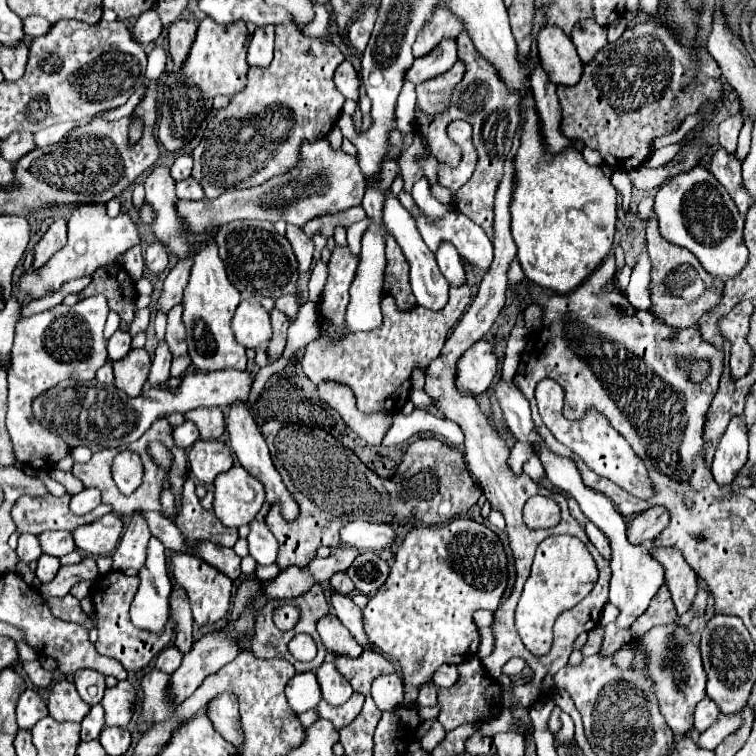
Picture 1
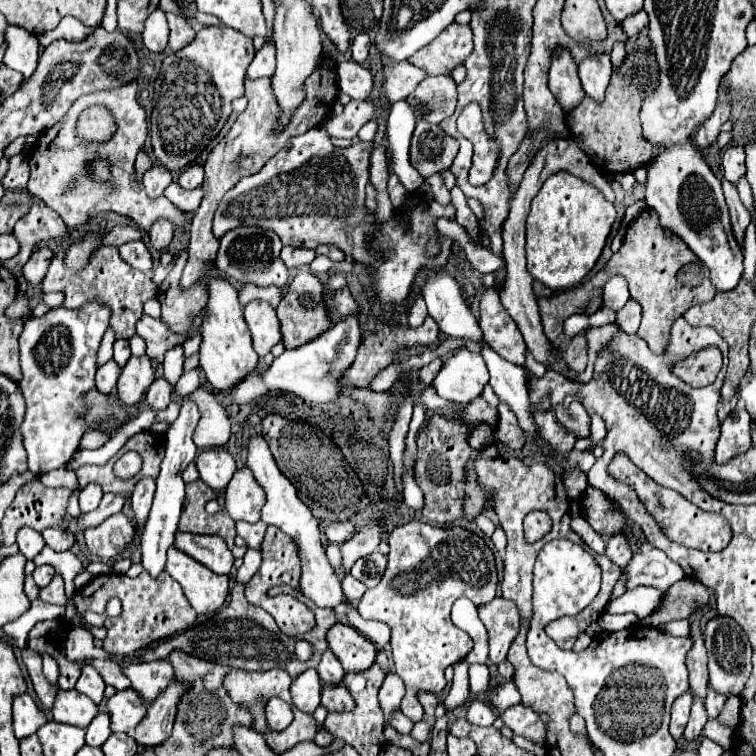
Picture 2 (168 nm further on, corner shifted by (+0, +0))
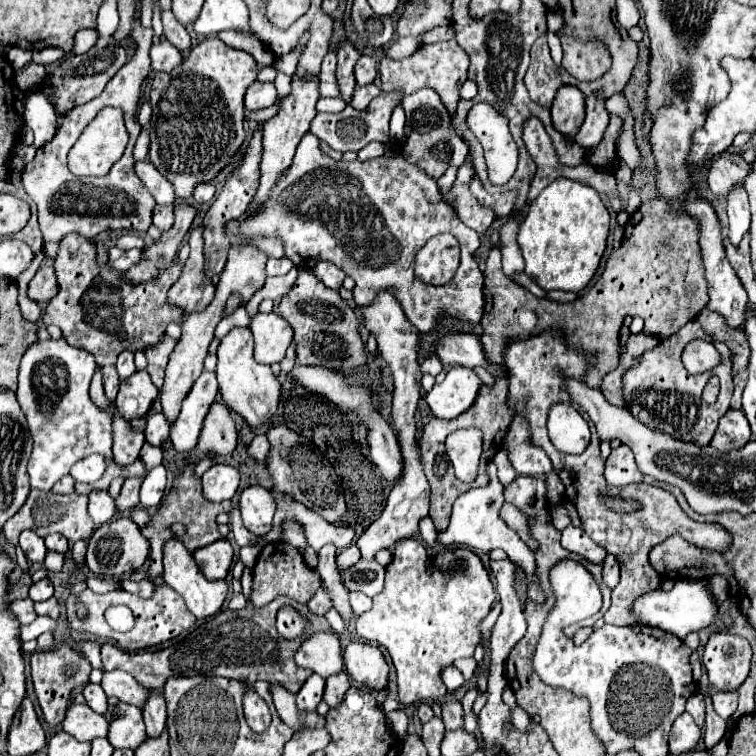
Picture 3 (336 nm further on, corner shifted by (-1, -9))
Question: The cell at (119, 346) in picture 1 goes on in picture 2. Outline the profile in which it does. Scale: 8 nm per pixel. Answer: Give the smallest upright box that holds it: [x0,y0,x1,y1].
[113,339,131,367]

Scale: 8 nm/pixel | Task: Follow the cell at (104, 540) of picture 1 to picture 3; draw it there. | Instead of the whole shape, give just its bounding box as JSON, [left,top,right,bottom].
[86,516,150,576]

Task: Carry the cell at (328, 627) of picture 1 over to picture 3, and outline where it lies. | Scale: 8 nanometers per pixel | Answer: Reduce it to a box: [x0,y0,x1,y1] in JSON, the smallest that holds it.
[344,642,388,690]

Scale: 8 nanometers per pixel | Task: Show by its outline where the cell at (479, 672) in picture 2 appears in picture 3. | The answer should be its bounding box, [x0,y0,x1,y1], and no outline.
[454,658,476,680]

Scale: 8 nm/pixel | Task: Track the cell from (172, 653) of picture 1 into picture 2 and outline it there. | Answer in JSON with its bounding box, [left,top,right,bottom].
[121,659,173,701]

